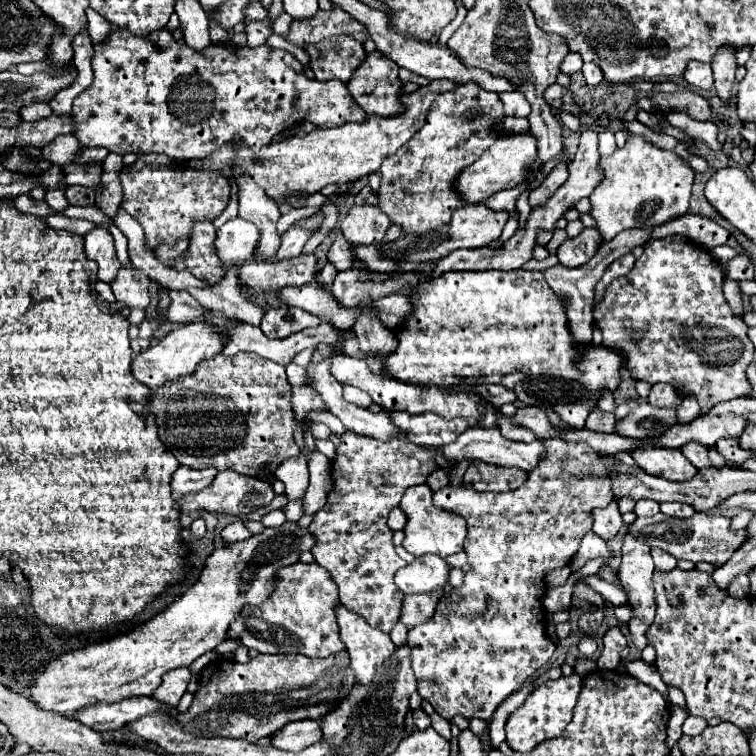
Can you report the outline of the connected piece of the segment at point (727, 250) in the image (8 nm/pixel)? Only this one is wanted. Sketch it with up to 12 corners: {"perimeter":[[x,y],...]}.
{"perimeter":[[721,245],[712,250],[718,262],[725,265],[737,256],[730,246]]}

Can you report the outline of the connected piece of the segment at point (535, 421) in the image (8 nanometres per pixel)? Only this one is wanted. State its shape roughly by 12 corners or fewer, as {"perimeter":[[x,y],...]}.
{"perimeter":[[539,406],[519,408],[513,416],[519,426],[539,438],[555,434]]}

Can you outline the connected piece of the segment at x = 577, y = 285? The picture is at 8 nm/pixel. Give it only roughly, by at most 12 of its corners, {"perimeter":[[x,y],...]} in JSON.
{"perimeter":[[623,230],[583,268],[553,266],[545,280],[565,304],[573,344],[593,334],[595,286],[607,266],[651,240]]}

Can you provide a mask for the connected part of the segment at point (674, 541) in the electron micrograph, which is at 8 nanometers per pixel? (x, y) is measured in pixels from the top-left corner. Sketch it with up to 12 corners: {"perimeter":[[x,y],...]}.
{"perimeter":[[723,514],[637,518],[631,532],[677,560],[721,568],[747,542]]}

